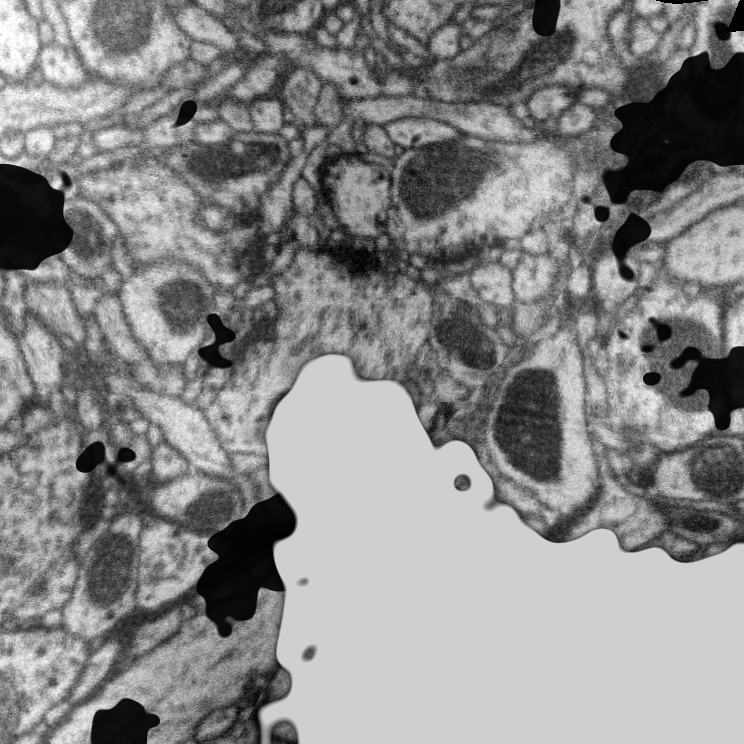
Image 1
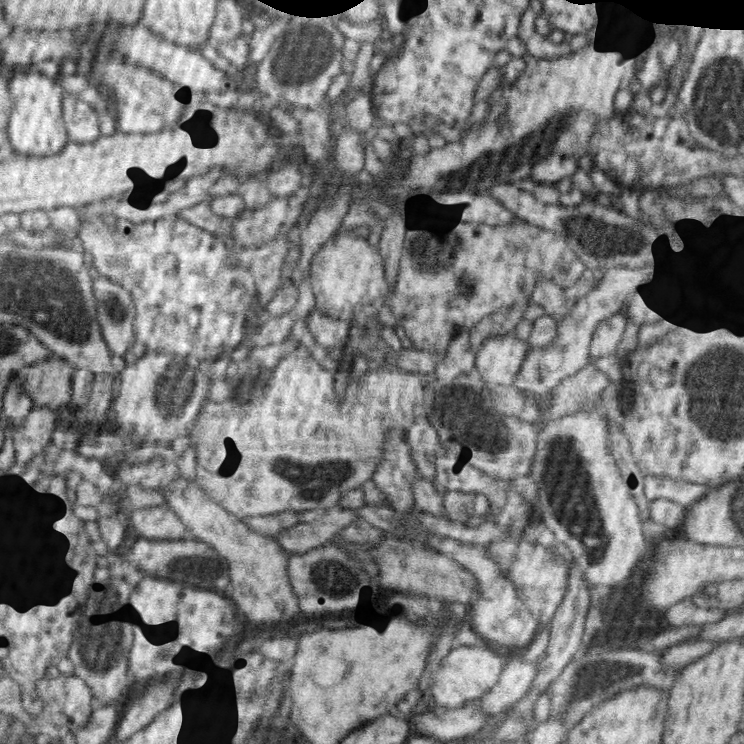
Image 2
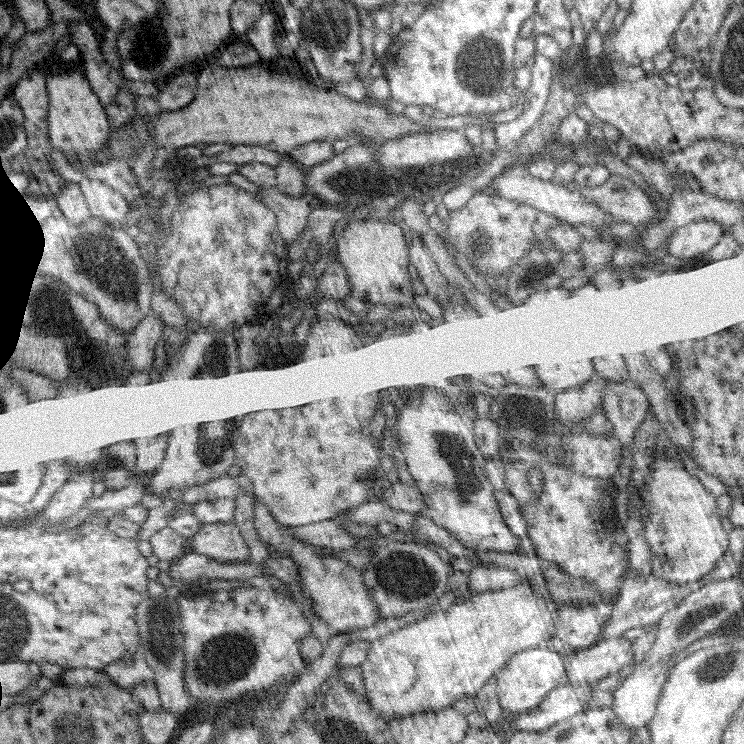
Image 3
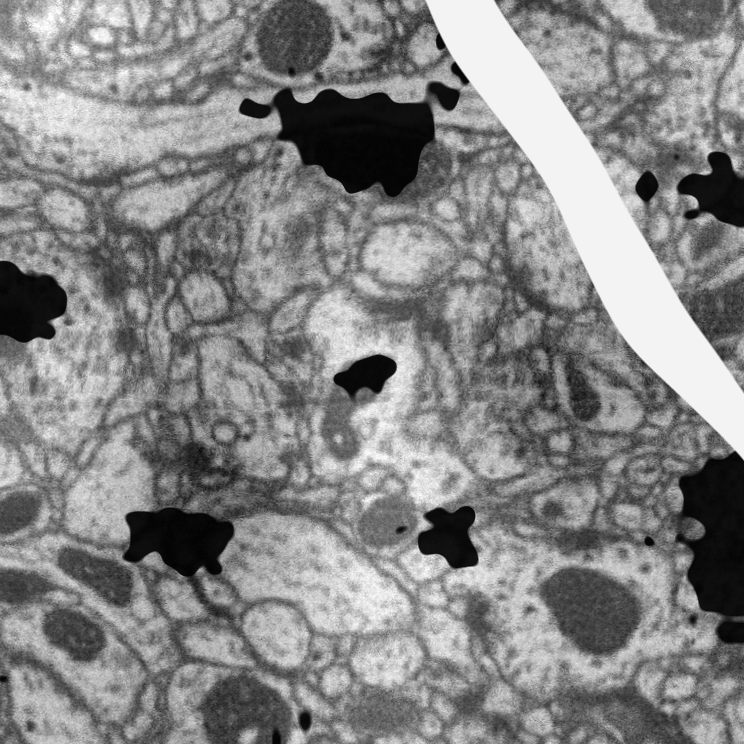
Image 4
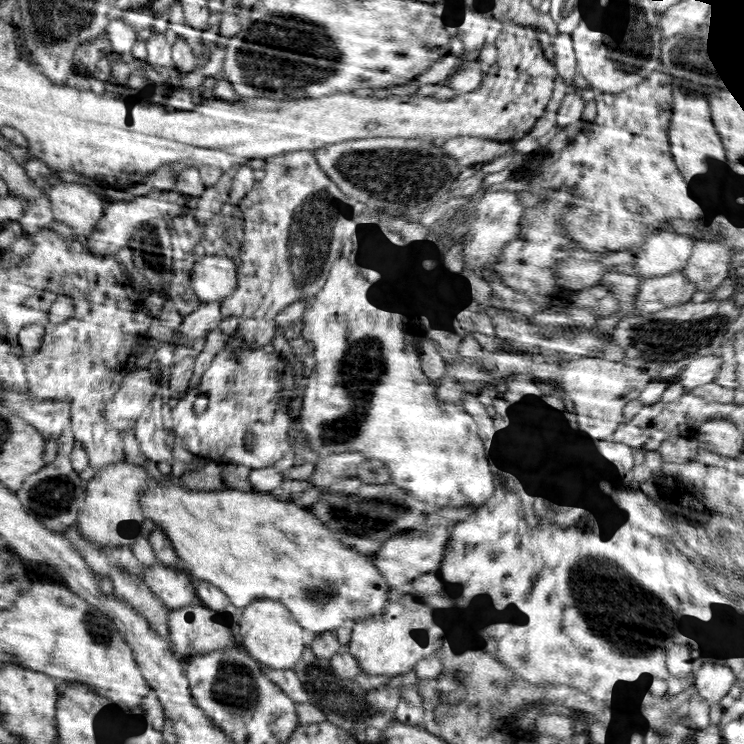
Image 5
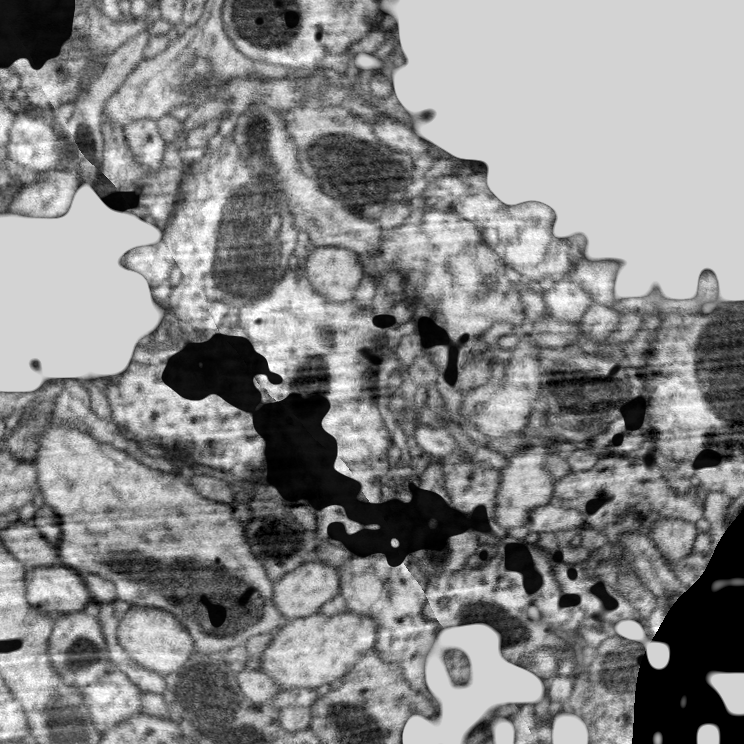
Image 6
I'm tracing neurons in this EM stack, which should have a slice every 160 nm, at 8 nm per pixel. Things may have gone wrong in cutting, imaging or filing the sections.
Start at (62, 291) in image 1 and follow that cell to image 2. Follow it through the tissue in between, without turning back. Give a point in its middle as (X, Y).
(49, 383)

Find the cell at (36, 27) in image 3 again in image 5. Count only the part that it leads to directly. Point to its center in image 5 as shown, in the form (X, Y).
(692, 12)

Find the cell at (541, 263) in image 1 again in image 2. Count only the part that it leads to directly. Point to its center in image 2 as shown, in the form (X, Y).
(542, 368)

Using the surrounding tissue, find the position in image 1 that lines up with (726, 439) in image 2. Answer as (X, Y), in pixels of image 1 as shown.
(694, 406)

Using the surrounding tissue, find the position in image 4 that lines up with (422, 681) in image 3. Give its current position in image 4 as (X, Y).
(378, 629)

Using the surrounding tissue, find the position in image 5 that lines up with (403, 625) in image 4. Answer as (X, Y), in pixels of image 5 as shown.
(395, 624)

